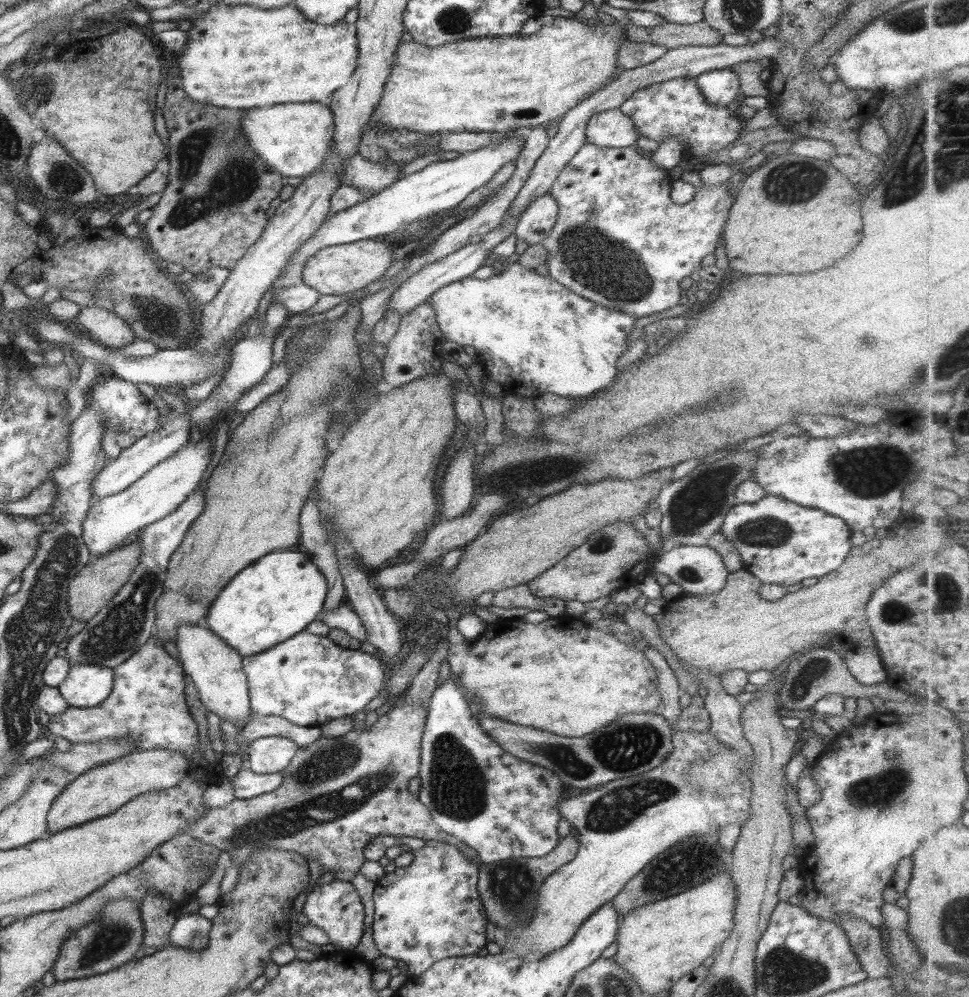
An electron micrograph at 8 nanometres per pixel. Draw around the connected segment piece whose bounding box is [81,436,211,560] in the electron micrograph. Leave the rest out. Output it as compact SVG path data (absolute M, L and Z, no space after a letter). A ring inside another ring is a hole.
M205 436L200 442L187 443L171 457L151 467L125 490L91 504L81 522L81 528L84 544L92 560L134 539L139 530L173 512L191 494L191 490L203 478L211 458L209 439Z

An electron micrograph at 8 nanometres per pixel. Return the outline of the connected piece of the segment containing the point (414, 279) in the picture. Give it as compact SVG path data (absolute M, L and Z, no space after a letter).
M507 216L507 218L497 227L493 228L492 231L482 235L478 243L467 243L459 250L421 267L419 271L411 274L406 280L402 280L389 300L387 312L388 310L392 310L392 312L399 313L399 316L403 316L409 312L409 310L415 308L415 306L429 299L439 288L443 288L443 286L447 286L447 284L451 284L451 282L470 277L475 270L483 265L486 257L490 251L493 250L493 247L514 232L517 221L519 221L519 216L515 216L515 218L513 218L513 216Z

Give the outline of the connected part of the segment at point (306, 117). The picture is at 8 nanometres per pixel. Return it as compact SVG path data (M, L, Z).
M311 102L255 108L255 110L247 110L245 116L241 118L241 132L243 132L243 138L247 138L249 150L253 150L267 164L271 172L279 172L281 176L287 178L299 176L306 179L313 170L317 170L323 164L327 150L331 148L332 127L332 112L328 106L319 103L311 104Z

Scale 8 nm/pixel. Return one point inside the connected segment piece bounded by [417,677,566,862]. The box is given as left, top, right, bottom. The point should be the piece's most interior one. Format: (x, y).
(477, 794)

